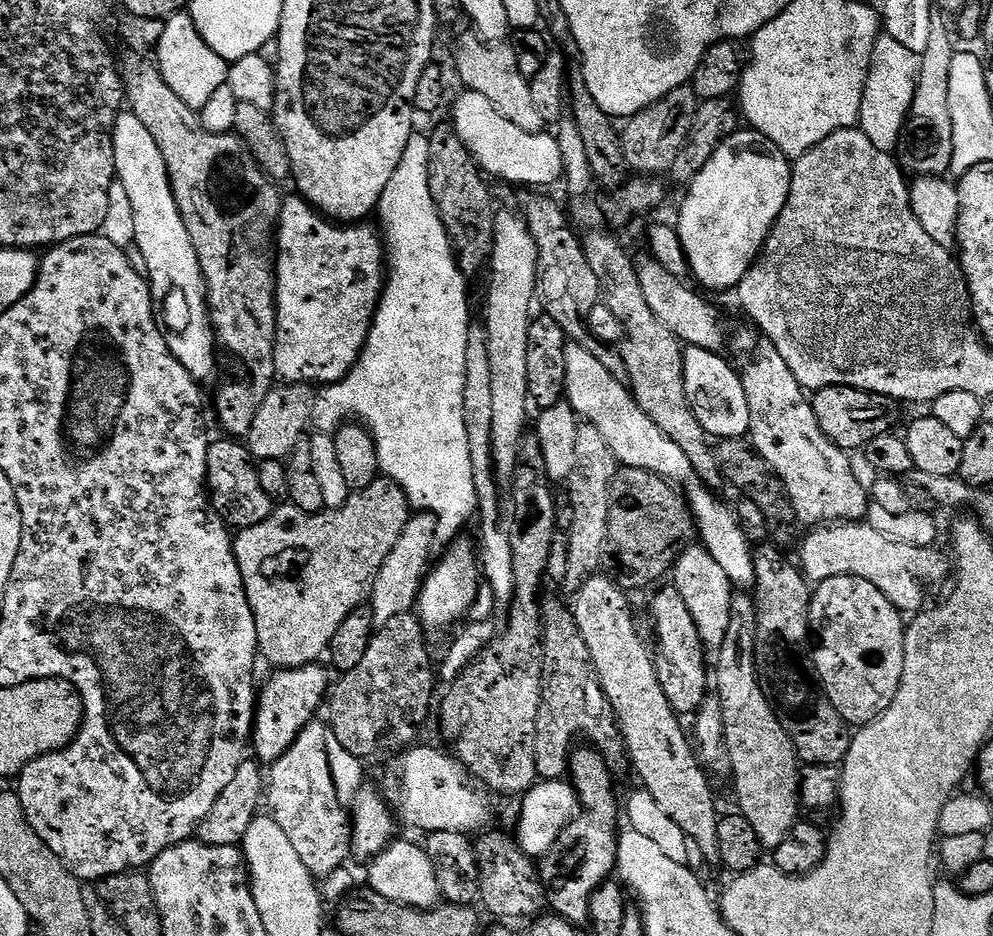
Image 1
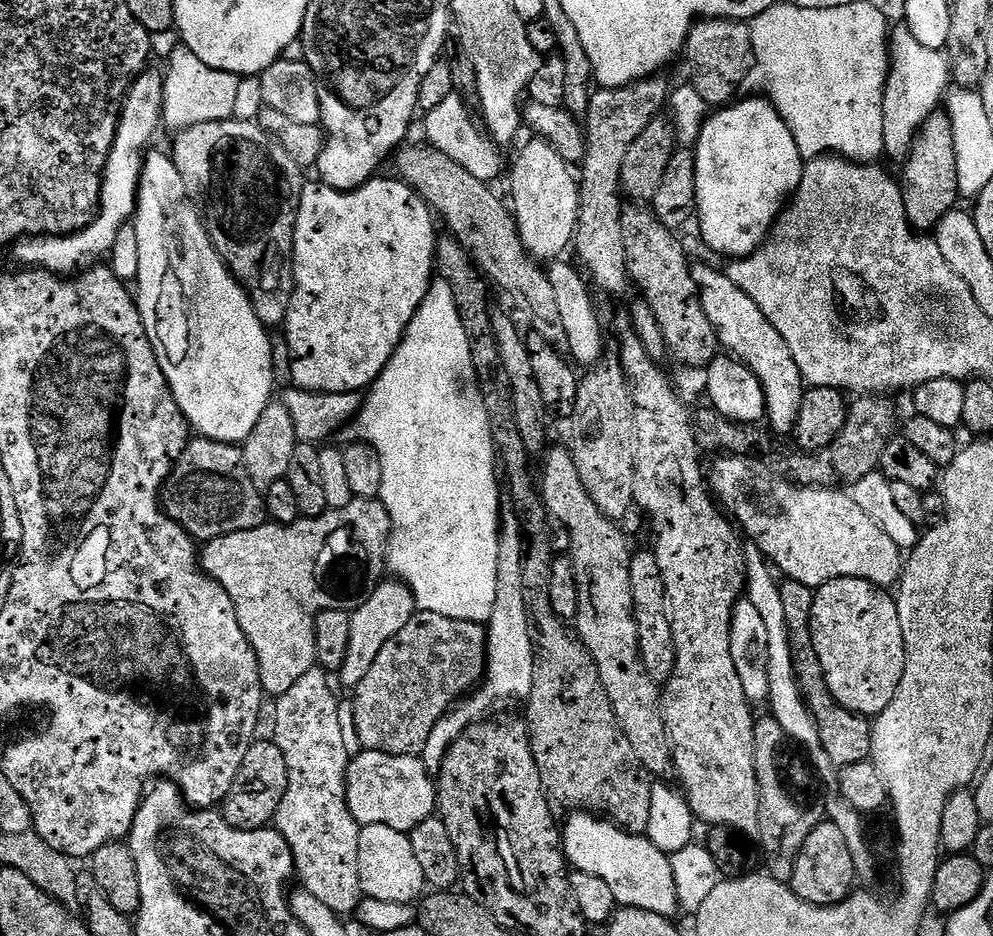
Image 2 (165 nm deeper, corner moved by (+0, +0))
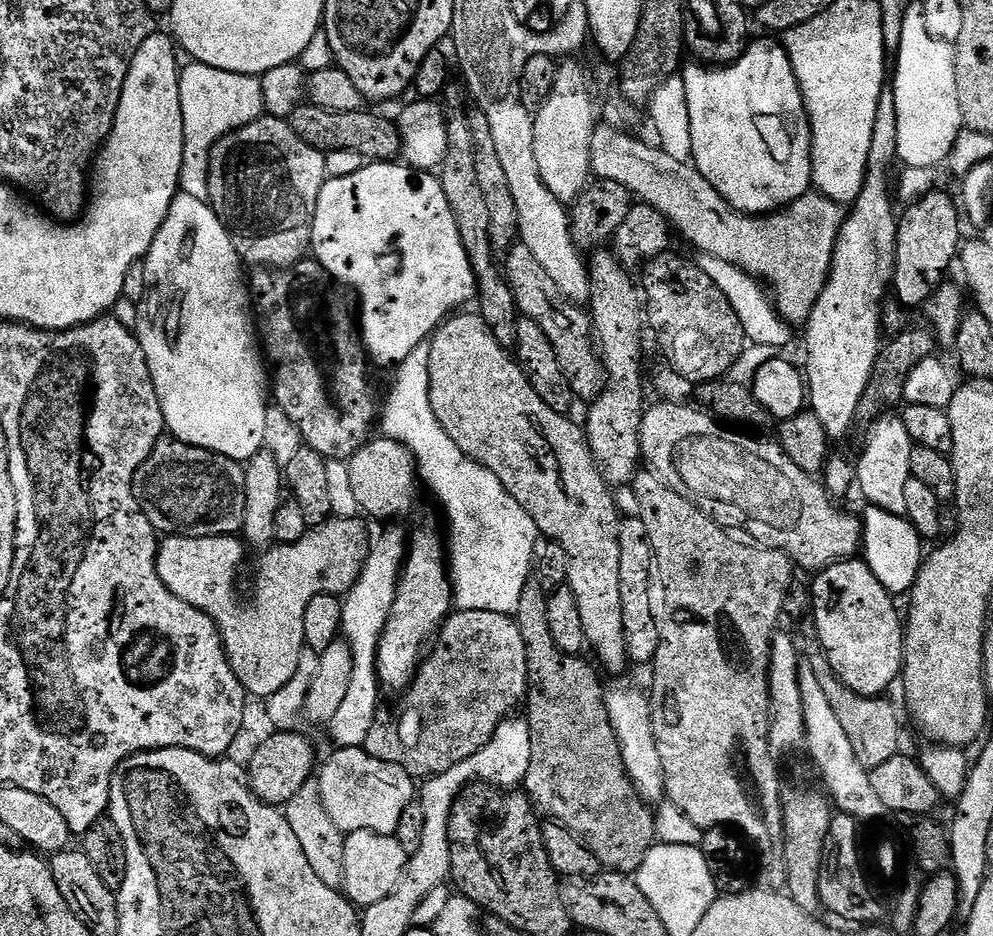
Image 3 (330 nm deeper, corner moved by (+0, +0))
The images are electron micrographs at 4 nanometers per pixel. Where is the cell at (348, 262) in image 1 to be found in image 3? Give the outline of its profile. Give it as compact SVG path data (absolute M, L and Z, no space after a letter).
M368 162L358 174L325 180L314 210L310 252L337 285L353 288L360 295L358 336L375 363L377 360L380 364L399 366L459 309L459 304L476 296L474 270L439 175L421 172L403 162Z

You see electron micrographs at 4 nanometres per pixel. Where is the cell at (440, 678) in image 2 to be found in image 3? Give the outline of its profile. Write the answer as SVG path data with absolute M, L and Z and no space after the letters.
M494 610L453 611L440 625L440 631L412 677L412 683L403 689L396 716L389 720L381 719L373 725L370 734L366 734L363 749L374 758L382 758L382 762L402 766L406 774L423 782L429 776L442 774L458 766L458 762L466 762L466 758L478 754L478 750L490 742L501 722L509 719L519 704L521 707L525 703L527 694L526 642L522 642L518 622L512 616Z

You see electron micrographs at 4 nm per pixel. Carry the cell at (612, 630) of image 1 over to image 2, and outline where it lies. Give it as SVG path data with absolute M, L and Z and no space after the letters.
M549 447L543 453L544 477L538 480L541 496L548 507L549 517L557 525L565 527L570 534L572 548L570 555L574 562L574 574L578 578L578 614L574 621L575 631L586 646L586 650L596 660L598 674L602 678L602 686L606 686L606 694L610 698L610 706L614 706L614 714L626 734L630 738L630 746L634 746L634 754L642 762L642 766L653 777L664 778L673 771L672 747L666 734L666 722L660 713L661 685L656 684L646 674L642 666L642 658L638 650L638 626L634 614L634 594L630 586L630 562L634 555L633 549L628 549L628 540L620 533L621 525L615 520L606 518L602 510L582 486L582 474L578 474L578 466L574 466L574 458L567 447Z

